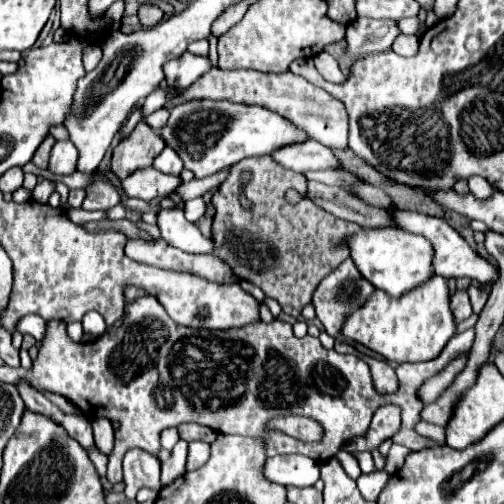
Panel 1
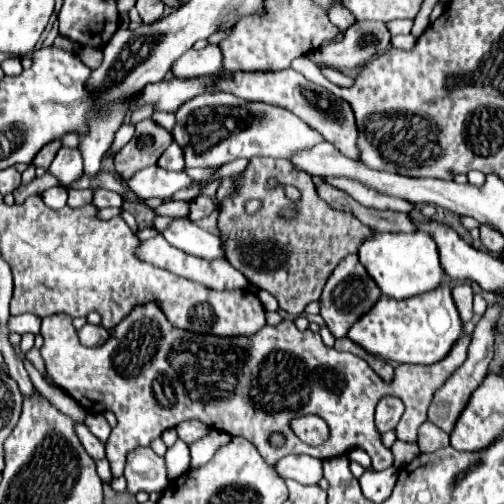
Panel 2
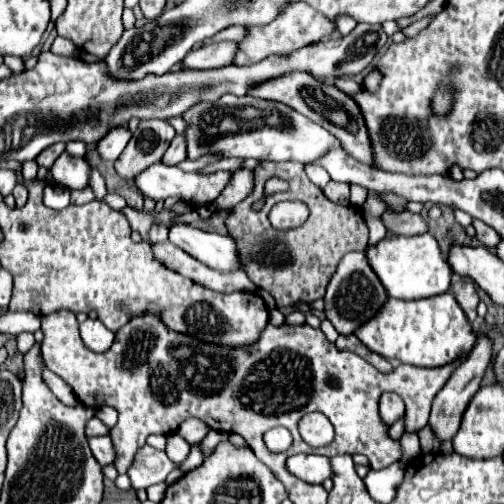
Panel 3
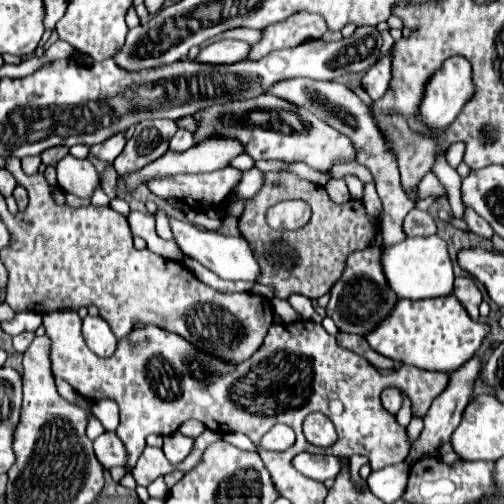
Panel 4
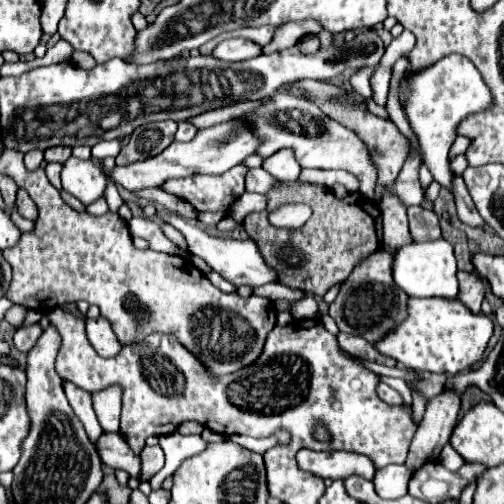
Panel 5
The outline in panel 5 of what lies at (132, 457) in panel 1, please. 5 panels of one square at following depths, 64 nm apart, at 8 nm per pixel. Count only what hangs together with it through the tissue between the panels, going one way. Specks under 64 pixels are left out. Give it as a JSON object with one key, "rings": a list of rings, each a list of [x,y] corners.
{"rings":[[[159,445],[145,446],[140,455],[141,470],[138,480],[140,482],[148,482],[162,466],[164,466],[164,456]]]}

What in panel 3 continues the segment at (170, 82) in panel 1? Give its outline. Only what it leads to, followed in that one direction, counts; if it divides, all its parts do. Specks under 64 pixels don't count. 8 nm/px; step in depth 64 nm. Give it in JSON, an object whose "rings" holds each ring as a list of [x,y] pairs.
{"rings":[[[234,42],[204,44],[202,48],[188,52],[188,56],[184,56],[180,68],[188,68],[188,70],[222,68],[222,66],[228,66],[232,62],[234,52],[236,52],[236,44]]]}

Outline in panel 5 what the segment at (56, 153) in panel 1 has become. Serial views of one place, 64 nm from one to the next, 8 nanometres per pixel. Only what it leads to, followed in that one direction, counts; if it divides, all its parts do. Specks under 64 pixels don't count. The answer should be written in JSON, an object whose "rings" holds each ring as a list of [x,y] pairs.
{"rings":[[[70,156],[62,164],[62,188],[76,196],[82,204],[90,204],[92,200],[104,196],[106,188],[106,176],[102,174],[92,160],[80,160]]]}

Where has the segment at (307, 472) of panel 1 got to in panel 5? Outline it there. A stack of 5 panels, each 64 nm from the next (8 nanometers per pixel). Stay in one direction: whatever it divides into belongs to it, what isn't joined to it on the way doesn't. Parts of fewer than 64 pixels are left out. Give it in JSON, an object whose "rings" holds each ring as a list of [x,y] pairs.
{"rings":[[[300,450],[296,454],[298,468],[312,472],[320,478],[346,478],[350,474],[360,474],[366,480],[374,478],[374,464],[360,454],[354,452],[312,452],[312,450]]]}

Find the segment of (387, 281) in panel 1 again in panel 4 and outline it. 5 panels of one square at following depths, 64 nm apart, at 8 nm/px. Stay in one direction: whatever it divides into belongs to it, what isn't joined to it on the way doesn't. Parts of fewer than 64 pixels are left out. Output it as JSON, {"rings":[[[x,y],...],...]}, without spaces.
{"rings":[[[438,236],[404,238],[400,244],[382,248],[380,262],[384,268],[384,278],[388,280],[388,286],[400,298],[420,300],[420,298],[448,296],[454,288],[454,272],[452,272],[454,266],[448,258],[446,242]]]}

